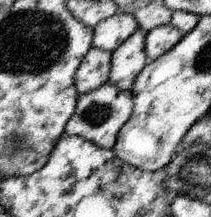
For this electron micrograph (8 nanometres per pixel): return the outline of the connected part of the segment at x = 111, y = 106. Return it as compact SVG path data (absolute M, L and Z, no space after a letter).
M109 81L99 90L80 94L80 103L67 127L67 135L85 137L103 148L114 149L120 142L121 131L134 114L135 98L132 90L119 88L117 84Z

